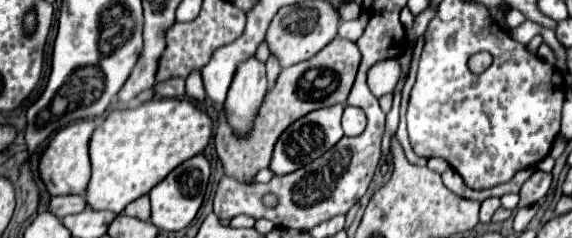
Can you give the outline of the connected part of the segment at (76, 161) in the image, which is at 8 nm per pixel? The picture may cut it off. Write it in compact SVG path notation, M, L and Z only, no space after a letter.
M78 120L62 128L48 144L40 158L40 176L46 184L46 190L52 196L62 194L84 194L90 180L90 158L88 158L88 142L92 132L96 130L94 120Z

